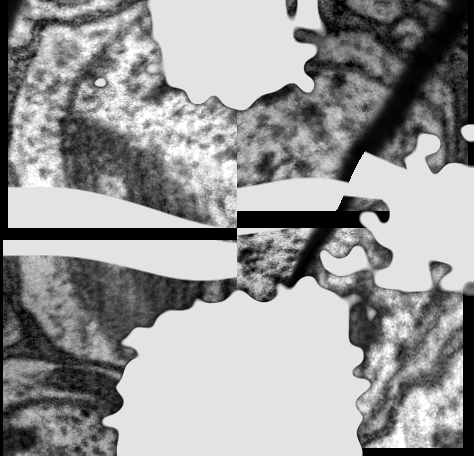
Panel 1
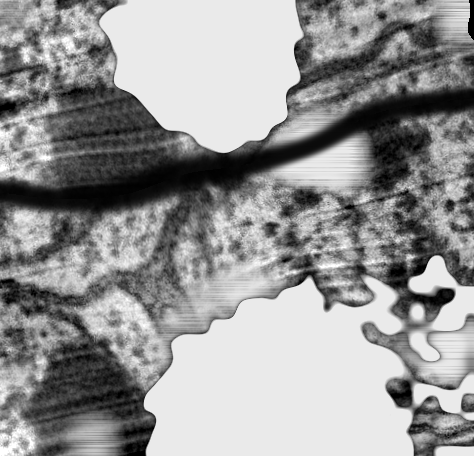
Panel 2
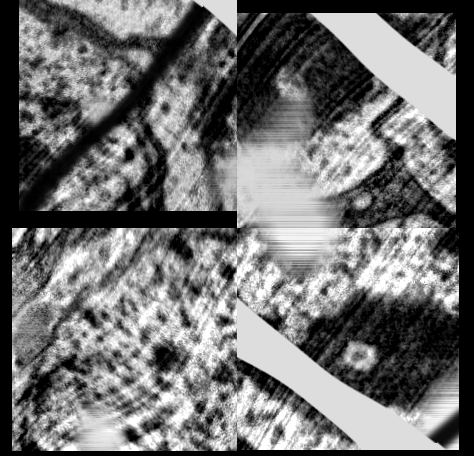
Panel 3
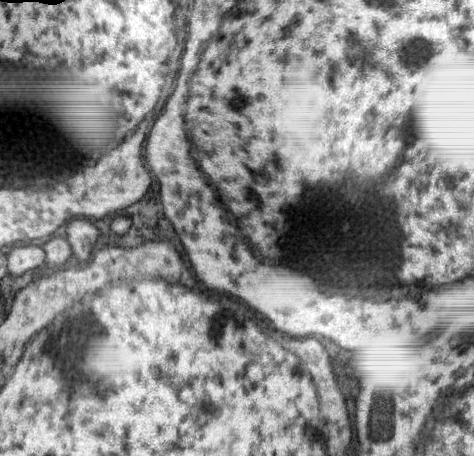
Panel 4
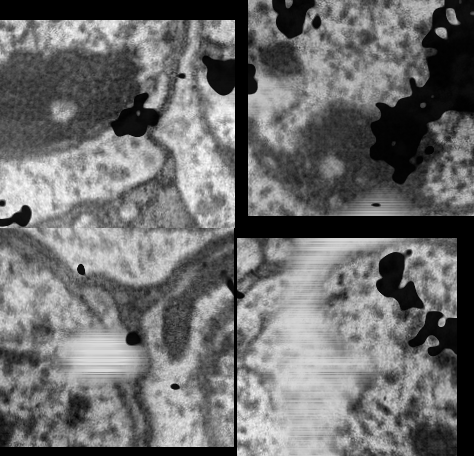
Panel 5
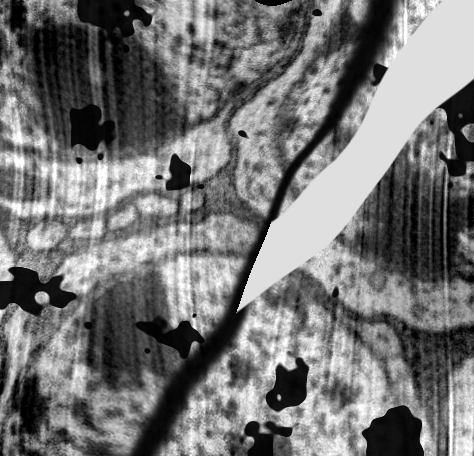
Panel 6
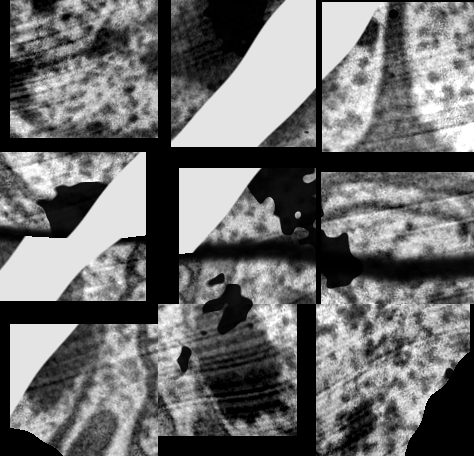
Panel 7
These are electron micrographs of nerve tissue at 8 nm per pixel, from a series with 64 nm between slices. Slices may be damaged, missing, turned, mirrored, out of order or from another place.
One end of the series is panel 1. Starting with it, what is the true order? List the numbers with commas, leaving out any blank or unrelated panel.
1, 3, 5, 4, 2, 6, 7

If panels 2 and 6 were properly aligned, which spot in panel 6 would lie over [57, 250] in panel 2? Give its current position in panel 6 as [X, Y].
[276, 117]

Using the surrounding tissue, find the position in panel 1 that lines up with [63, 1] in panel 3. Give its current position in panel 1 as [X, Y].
[18, 160]

